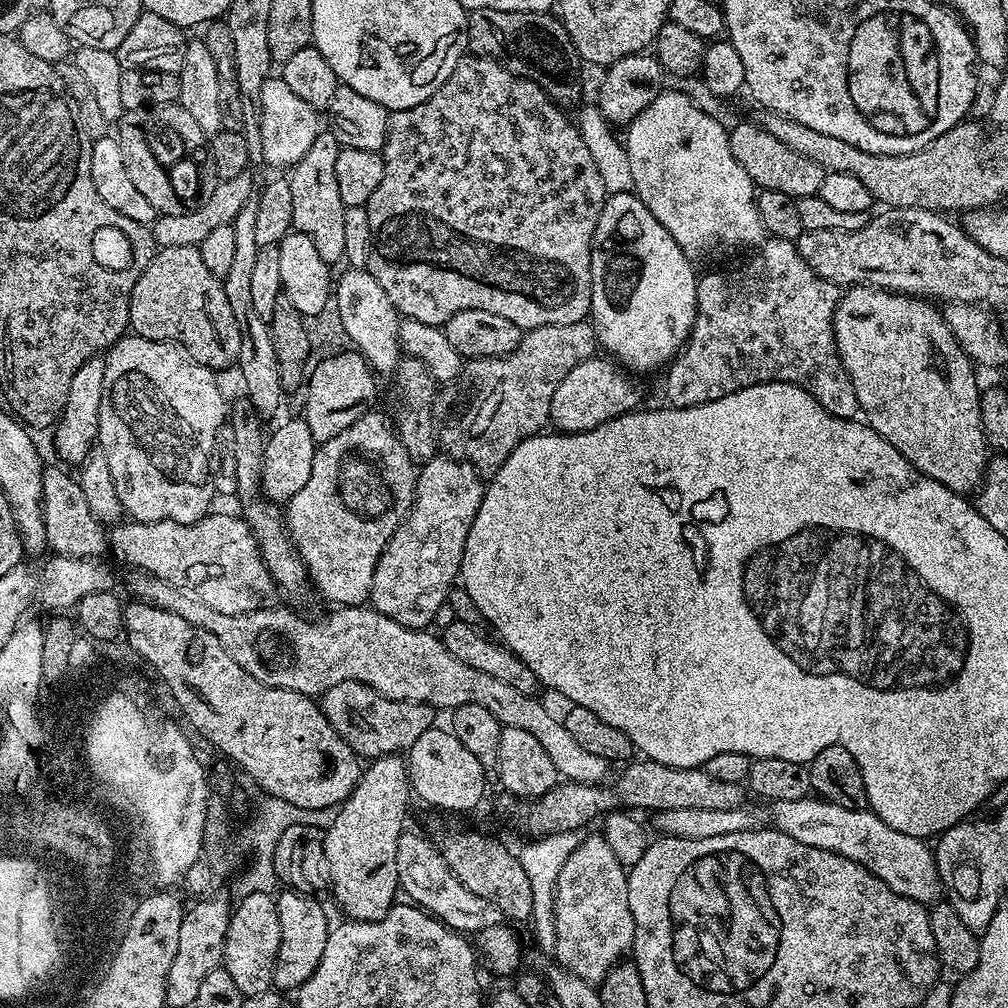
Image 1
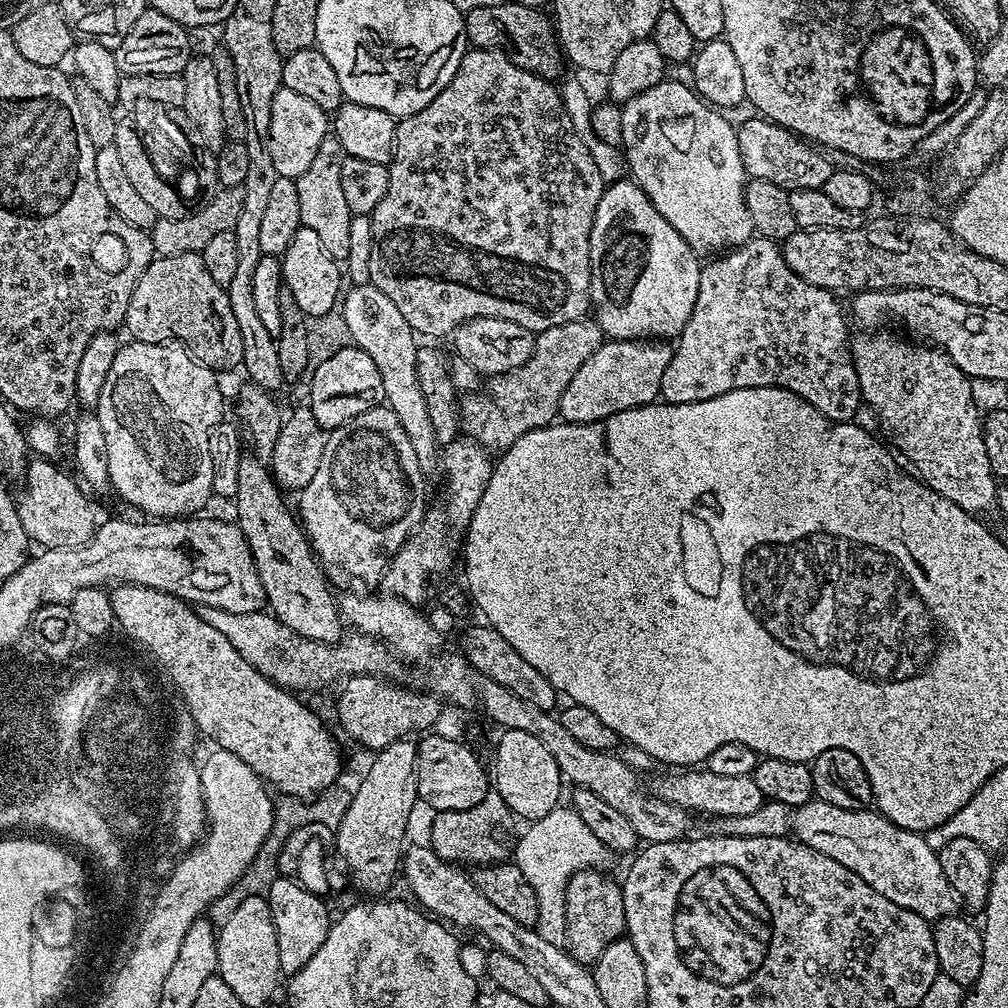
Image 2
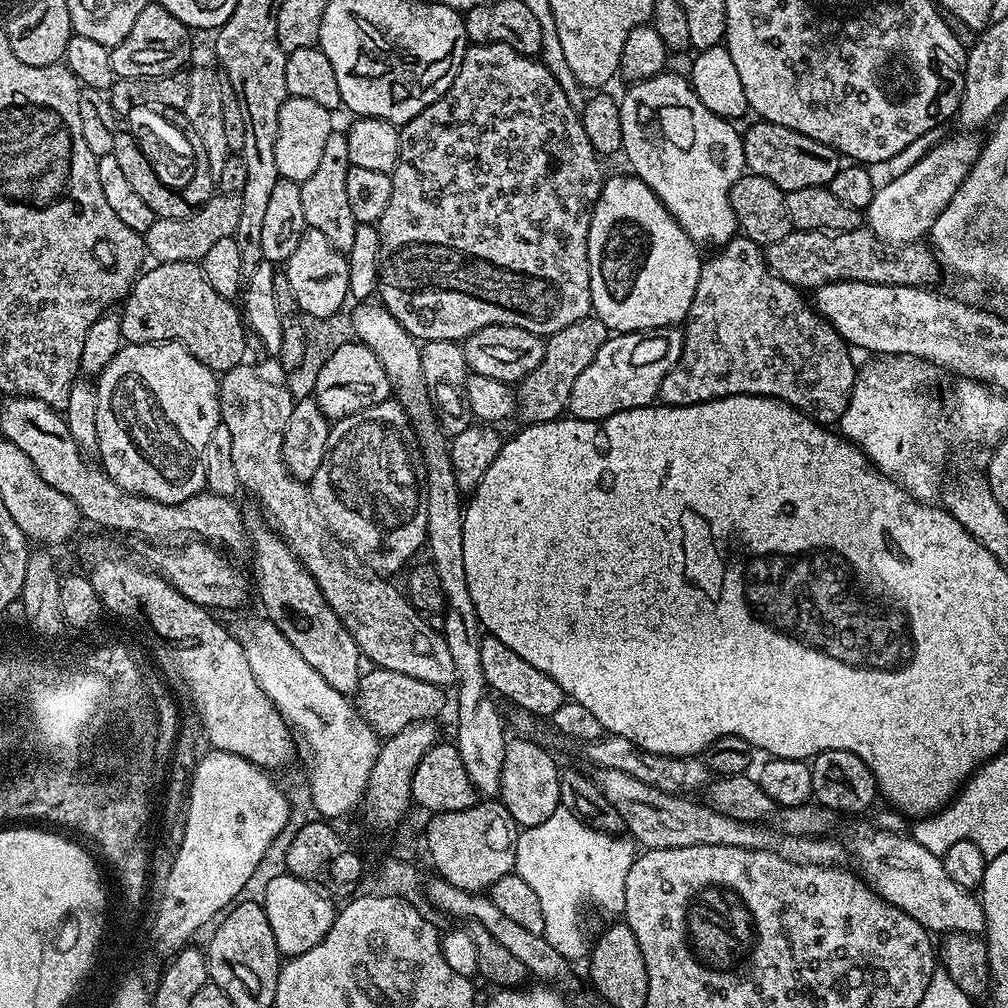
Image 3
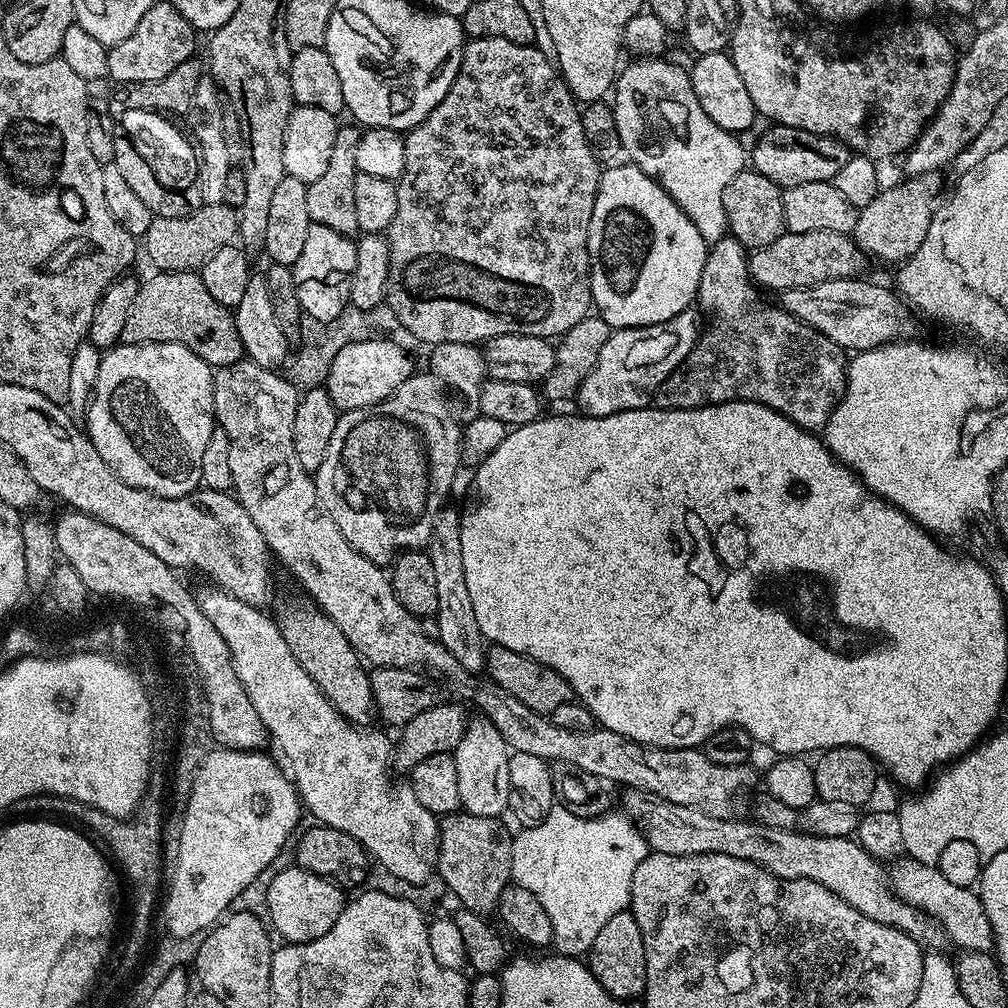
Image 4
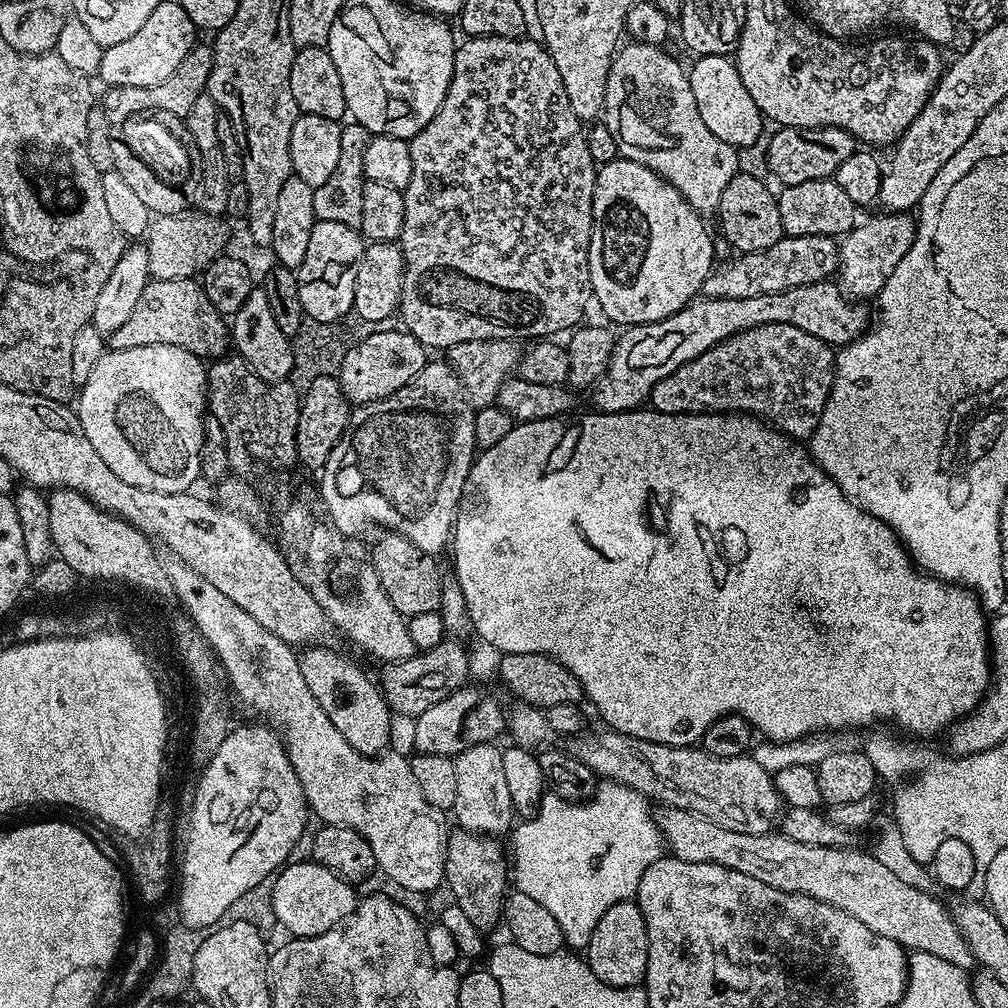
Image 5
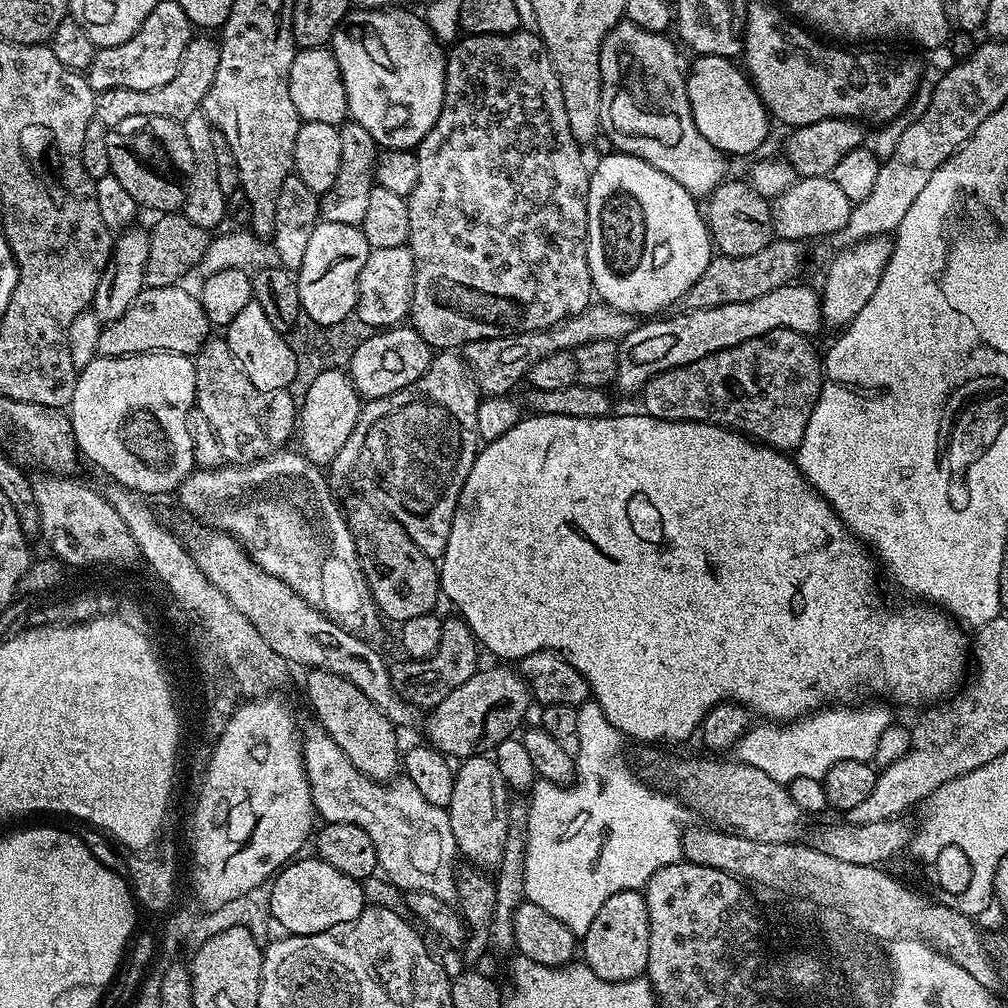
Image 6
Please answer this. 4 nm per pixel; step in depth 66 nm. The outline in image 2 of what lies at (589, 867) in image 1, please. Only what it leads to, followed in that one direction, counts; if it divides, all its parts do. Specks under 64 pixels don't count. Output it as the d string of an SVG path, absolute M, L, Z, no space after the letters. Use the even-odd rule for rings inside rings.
M581 870L570 878L566 888L566 947L575 960L591 966L610 942L625 935L624 893L621 885L607 880L600 870Z

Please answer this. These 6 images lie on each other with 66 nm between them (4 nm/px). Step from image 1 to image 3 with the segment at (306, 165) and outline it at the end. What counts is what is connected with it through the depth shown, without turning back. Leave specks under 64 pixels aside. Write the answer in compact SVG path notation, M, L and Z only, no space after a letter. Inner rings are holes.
M333 130L326 138L322 158L318 161L318 170L310 174L300 185L302 190L302 214L306 214L309 228L319 230L339 252L347 254L354 242L354 230L357 223L350 211L350 202L346 195L346 174L352 169L350 149L346 146L346 135L343 131Z

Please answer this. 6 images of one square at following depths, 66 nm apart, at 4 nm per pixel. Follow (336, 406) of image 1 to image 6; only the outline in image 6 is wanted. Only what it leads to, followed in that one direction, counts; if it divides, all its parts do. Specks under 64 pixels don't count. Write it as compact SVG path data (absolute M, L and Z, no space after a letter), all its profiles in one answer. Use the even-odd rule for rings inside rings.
M393 326L373 331L372 336L366 338L366 342L358 346L358 350L354 350L346 371L352 378L353 386L365 401L377 400L394 394L422 378L422 374L426 374L432 364L433 355L433 349L429 348L415 328Z

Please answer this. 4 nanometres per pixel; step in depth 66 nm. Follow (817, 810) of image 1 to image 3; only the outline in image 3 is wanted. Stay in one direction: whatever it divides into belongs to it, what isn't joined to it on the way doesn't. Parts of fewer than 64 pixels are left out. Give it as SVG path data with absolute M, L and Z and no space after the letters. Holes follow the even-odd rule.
M860 824L846 839L846 848L856 859L856 864L868 875L866 884L887 904L910 914L929 933L984 932L984 908L969 889L958 886L950 874L946 874L943 859L924 846L918 846L911 835L899 836L896 832L883 832Z

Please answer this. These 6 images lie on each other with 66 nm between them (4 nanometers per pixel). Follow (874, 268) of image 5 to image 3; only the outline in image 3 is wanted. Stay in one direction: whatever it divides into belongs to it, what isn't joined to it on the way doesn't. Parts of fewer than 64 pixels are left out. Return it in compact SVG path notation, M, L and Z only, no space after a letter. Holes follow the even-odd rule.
M960 134L954 140L944 140L937 148L932 148L921 160L916 160L905 172L897 174L893 180L888 180L885 184L881 183L877 187L874 198L870 206L866 209L866 227L868 231L879 236L885 244L889 246L903 246L923 241L931 233L934 222L942 210L946 210L948 203L954 198L958 186L970 174L976 159L980 157L982 147L981 137L976 134Z

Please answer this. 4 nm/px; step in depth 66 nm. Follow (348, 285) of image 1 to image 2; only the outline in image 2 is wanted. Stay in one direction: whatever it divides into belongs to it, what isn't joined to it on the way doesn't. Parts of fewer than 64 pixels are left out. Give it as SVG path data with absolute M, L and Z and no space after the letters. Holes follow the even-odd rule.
M371 282L352 284L349 289L342 296L342 311L346 326L350 329L352 344L366 350L374 366L378 366L378 374L382 374L384 404L398 414L398 422L402 422L402 430L406 430L410 446L414 446L422 474L425 478L432 478L442 464L442 444L436 441L436 424L428 413L429 397L424 396L422 386L418 386L417 333L413 332L410 322L402 318L398 306L394 306L394 302L390 302L390 298L386 298L386 294L382 294L382 290L378 290Z

